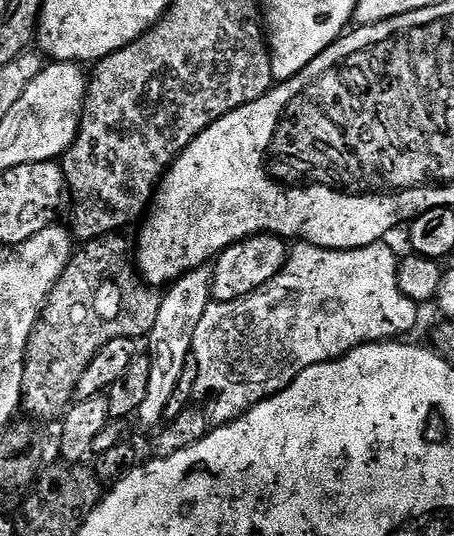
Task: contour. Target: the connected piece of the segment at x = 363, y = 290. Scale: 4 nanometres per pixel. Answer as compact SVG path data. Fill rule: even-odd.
M381 240L357 250L327 250L321 246L311 246L308 242L302 242L291 247L288 263L281 268L280 274L270 279L262 289L233 302L217 302L215 300L211 302L206 308L206 313L202 315L198 328L195 329L190 358L194 364L196 361L194 373L197 376L194 383L192 402L203 404L206 407L208 421L213 427L225 426L235 418L241 418L246 411L253 410L258 403L271 398L279 390L286 389L297 376L302 372L306 372L306 368L310 368L314 364L335 362L343 354L348 354L359 346L365 346L367 342L387 342L389 340L400 340L408 336L404 334L410 333L415 328L418 306L417 303L410 301L405 296L402 288L398 288L398 254L395 254L387 246L388 244L387 241Z

